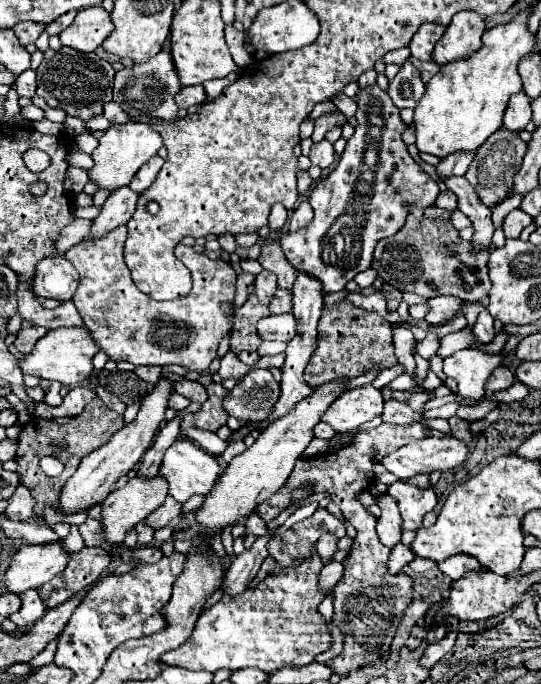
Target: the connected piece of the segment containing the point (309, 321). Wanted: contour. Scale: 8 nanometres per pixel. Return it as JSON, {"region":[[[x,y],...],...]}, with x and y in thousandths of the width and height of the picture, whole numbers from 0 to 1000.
{"region":[[[549,402],[549,411],[542,417],[542,461],[549,466],[549,490],[530,501],[527,510],[527,531],[523,531],[523,554],[519,554],[519,583],[512,586],[512,595],[505,598],[505,610],[530,607],[556,583],[579,577],[579,569],[564,560],[560,542],[571,534],[571,525],[579,513],[586,510],[586,469],[597,449],[597,431],[593,417],[586,408],[571,408],[571,402]]]}

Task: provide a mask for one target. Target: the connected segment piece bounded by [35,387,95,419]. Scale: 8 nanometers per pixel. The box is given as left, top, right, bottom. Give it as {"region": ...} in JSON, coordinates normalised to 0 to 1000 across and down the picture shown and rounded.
{"region":[[[135,566],[128,569],[128,575],[116,580],[116,592],[113,595],[87,595],[87,592],[68,592],[65,598],[65,610],[79,610],[79,613],[102,613],[102,610],[142,610],[157,592],[176,580],[176,575],[161,566]]]}

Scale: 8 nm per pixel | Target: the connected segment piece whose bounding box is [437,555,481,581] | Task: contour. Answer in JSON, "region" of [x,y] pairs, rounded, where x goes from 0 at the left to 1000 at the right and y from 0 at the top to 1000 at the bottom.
{"region":[[[841,811],[837,817],[826,817],[823,823],[811,823],[808,829],[815,832],[819,841],[834,844],[837,849],[852,846],[867,835],[885,835],[889,832],[889,826],[882,823],[882,817],[867,817],[863,811]]]}

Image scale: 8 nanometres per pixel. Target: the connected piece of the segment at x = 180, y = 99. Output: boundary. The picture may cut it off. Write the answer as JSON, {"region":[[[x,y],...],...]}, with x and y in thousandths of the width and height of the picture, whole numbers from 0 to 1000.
{"region":[[[338,127],[327,136],[327,154],[338,159],[353,159],[360,154],[372,154],[379,148],[379,130],[375,127]]]}

